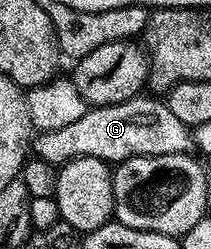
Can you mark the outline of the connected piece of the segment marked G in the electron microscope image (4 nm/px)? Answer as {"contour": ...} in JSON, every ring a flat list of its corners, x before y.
{"contour":[[138,95,130,101,114,105,86,108,85,113,75,119,75,123,59,127,59,131,38,132,31,145,32,152,58,167,76,157,94,157,100,161,120,163,128,157,189,153,190,126,179,123,179,118,165,106,164,100,153,95,145,96]]}

